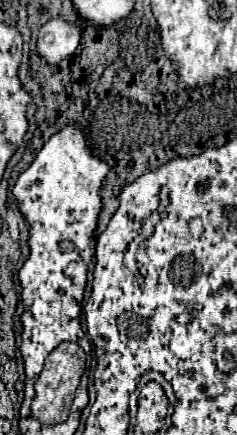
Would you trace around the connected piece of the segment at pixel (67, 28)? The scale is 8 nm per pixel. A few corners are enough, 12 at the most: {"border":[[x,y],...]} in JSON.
{"border":[[55,16],[41,26],[37,52],[49,64],[75,54],[81,28]]}

